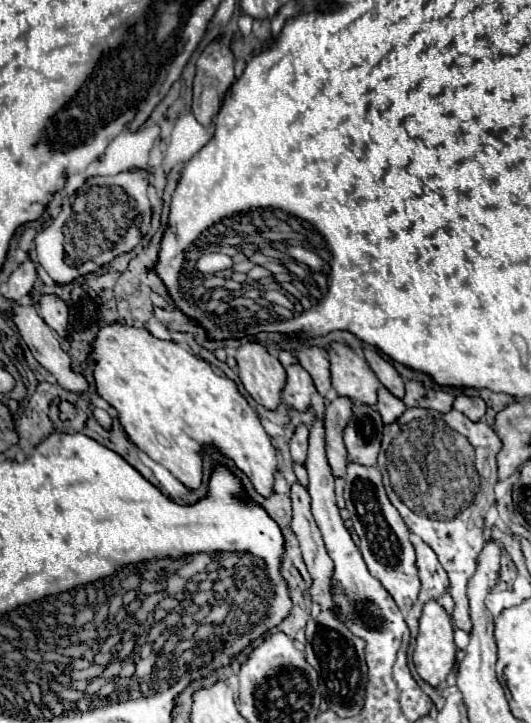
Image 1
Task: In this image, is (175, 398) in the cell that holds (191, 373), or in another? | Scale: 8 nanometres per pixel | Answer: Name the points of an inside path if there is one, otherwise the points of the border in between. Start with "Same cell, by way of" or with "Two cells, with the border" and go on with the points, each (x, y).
Same cell, by way of (175, 383)

